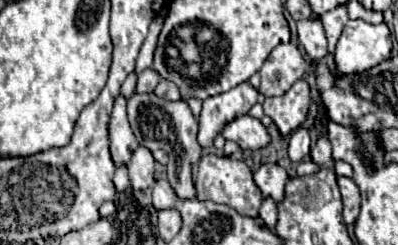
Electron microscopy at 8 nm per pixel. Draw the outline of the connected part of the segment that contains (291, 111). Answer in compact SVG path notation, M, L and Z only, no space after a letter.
M305 79L297 81L283 97L269 97L263 103L265 115L273 119L283 135L297 129L305 117L309 107L309 85Z

